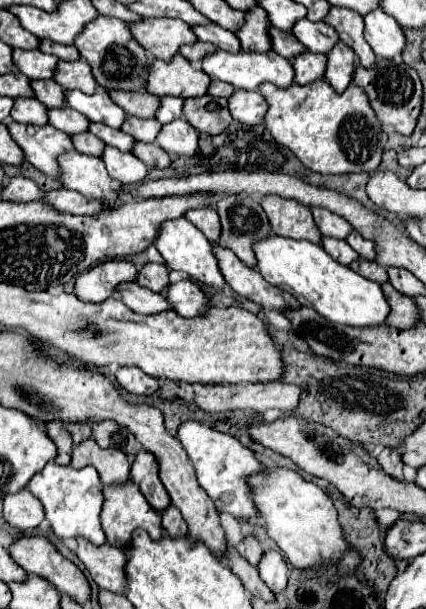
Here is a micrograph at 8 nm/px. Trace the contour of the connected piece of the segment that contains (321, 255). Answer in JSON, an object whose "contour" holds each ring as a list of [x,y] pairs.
{"contour":[[[271,234],[255,242],[253,250],[257,256],[257,270],[269,284],[289,292],[291,296],[297,298],[301,306],[317,310],[329,322],[359,328],[385,324],[389,304],[385,302],[381,286],[377,282],[359,276],[349,266],[335,262],[319,244]]]}

